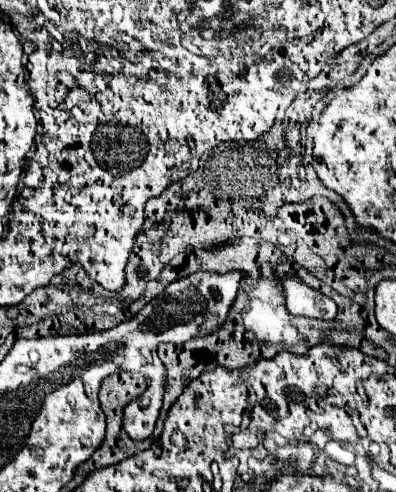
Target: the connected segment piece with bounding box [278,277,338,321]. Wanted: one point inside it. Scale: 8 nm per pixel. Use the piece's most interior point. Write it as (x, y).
(302, 300)

